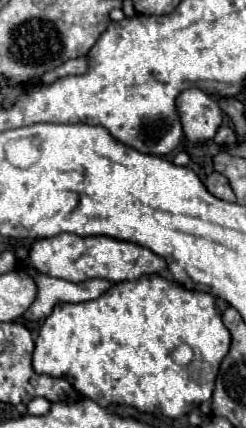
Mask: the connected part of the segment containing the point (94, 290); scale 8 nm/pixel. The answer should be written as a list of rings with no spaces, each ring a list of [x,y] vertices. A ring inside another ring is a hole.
[[[28,268],[28,272],[34,276],[34,282],[38,286],[38,296],[34,304],[24,312],[26,320],[42,320],[50,316],[52,308],[60,302],[88,302],[98,298],[102,292],[110,288],[110,282],[102,278],[74,284],[62,278],[50,278],[46,274],[38,274],[32,268]]]

